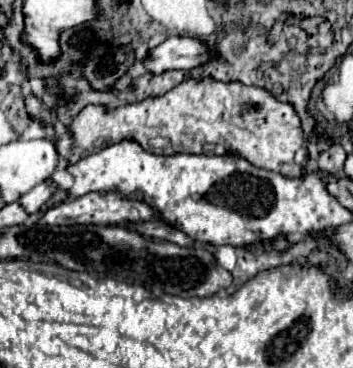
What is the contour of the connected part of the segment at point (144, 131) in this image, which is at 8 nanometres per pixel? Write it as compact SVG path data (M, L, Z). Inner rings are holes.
M213 78L183 80L167 94L157 98L145 98L135 104L117 108L87 104L67 126L65 134L57 136L57 116L35 94L25 96L25 108L31 120L43 126L47 138L55 138L57 152L69 156L69 164L99 152L101 148L121 142L123 138L135 138L147 152L153 154L237 154L247 158L253 166L279 172L289 178L301 178L307 168L293 162L295 152L305 146L299 116L289 102L277 100L271 92L257 86L245 86L241 82L219 82Z

